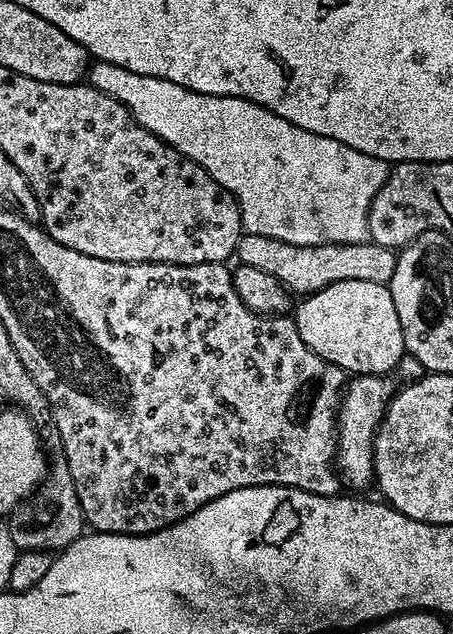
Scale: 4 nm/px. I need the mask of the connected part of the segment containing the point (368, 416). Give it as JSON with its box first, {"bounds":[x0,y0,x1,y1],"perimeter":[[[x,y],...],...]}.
{"bounds":[336,373,395,491],"perimeter":[[[363,373],[349,378],[342,394],[336,416],[336,469],[341,480],[351,485],[351,490],[362,491],[366,484],[374,481],[374,436],[382,418],[386,415],[386,407],[394,396],[395,386],[390,386],[386,375]]]}

